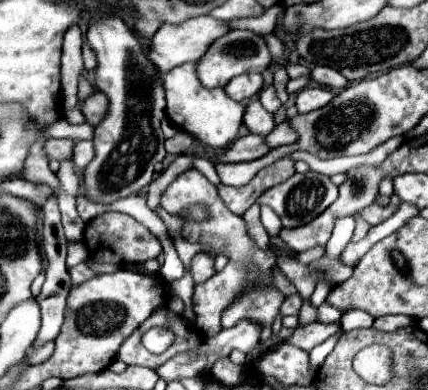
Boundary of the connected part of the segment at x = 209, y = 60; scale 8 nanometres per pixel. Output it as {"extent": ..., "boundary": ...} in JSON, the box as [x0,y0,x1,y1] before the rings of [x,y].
{"extent":[199,29,273,87],"boundary":[[[233,29],[221,39],[217,39],[203,55],[203,61],[199,61],[199,81],[205,87],[225,87],[237,75],[263,73],[271,65],[273,65],[273,57],[271,51],[267,49],[263,35],[245,29]]]}

